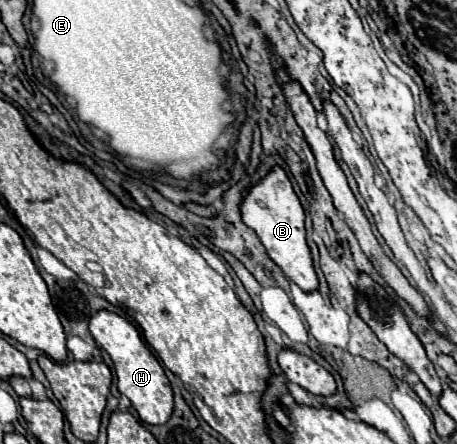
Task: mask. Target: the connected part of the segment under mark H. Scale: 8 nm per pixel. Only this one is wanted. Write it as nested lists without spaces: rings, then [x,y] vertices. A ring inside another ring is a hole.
[[[100,310],[90,320],[90,332],[92,332],[96,344],[102,346],[110,354],[110,358],[114,362],[114,372],[118,378],[118,382],[116,382],[118,390],[122,396],[130,398],[140,420],[146,424],[166,424],[174,410],[174,394],[172,394],[170,382],[164,374],[164,368],[160,366],[156,356],[150,352],[150,348],[144,344],[138,328],[120,314]]]

